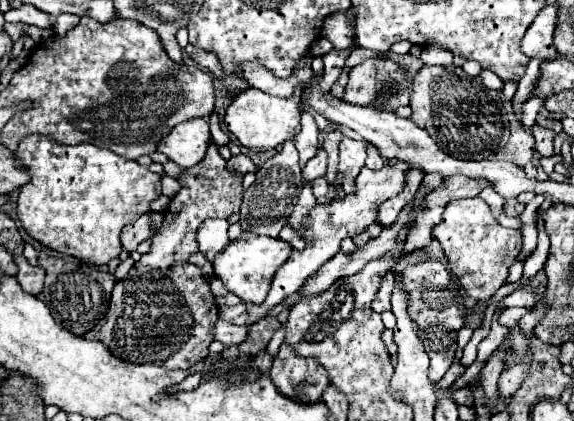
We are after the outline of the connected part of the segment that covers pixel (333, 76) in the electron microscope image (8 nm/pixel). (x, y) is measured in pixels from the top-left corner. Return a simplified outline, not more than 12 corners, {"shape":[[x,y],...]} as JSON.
{"shape":[[358,44],[346,50],[330,50],[322,56],[324,76],[320,88],[330,92],[346,58]]}

